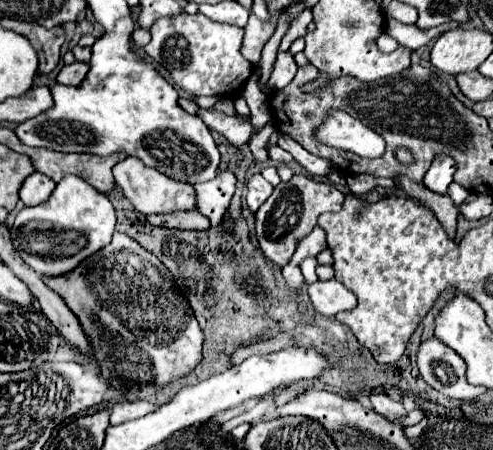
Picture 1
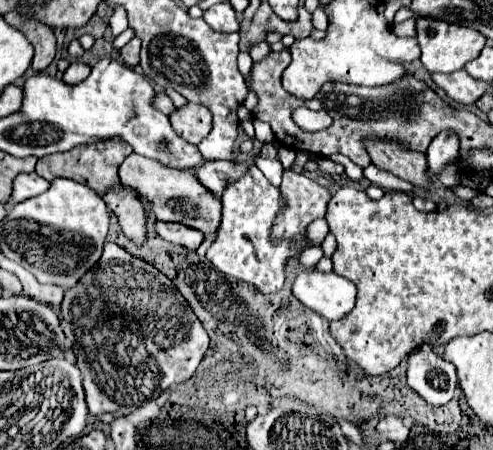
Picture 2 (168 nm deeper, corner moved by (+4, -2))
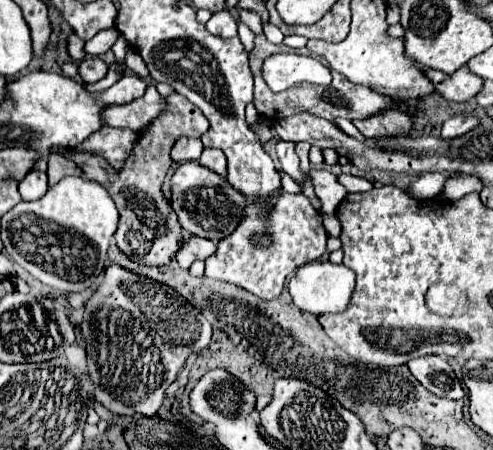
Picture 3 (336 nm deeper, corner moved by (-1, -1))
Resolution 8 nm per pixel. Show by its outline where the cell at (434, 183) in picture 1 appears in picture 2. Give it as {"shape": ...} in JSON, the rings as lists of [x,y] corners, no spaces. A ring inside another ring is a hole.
{"shape":[[[449,131],[439,133],[427,149],[429,173],[437,177],[447,165],[453,165],[457,159],[459,159],[459,139]]]}

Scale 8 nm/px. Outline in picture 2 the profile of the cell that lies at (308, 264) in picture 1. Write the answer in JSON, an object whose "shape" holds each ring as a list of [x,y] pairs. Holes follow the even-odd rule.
{"shape":[[[309,247],[309,249],[305,249],[299,257],[297,257],[297,261],[299,261],[299,265],[303,267],[303,269],[313,269],[315,265],[317,265],[317,261],[323,257],[323,251],[321,251],[321,247]]]}

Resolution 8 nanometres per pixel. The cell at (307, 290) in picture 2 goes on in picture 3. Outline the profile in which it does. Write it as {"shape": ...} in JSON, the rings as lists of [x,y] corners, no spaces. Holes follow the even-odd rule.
{"shape":[[[314,260],[310,264],[304,264],[300,266],[292,278],[290,278],[290,296],[294,300],[294,304],[306,312],[312,312],[312,314],[324,314],[324,312],[342,312],[346,310],[348,302],[350,302],[350,294],[354,292],[354,282],[356,274],[346,268],[344,264],[332,264],[330,260]]]}

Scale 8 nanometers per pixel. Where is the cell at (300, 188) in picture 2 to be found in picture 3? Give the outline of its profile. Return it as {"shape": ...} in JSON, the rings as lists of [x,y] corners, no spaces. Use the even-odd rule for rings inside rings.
{"shape":[[[280,140],[278,146],[276,146],[276,152],[278,152],[278,160],[280,160],[282,170],[284,170],[286,174],[290,174],[298,184],[302,184],[302,178],[304,178],[304,176],[302,176],[302,172],[298,170],[300,160],[298,160],[294,148],[296,148],[296,143]]]}

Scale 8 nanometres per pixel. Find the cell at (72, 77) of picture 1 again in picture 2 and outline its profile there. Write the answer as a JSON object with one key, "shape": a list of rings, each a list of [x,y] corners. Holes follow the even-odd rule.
{"shape":[[[71,61],[71,65],[69,65],[67,71],[63,73],[63,81],[65,81],[67,85],[77,85],[77,83],[81,83],[83,79],[87,79],[89,71],[91,71],[89,65],[85,65],[85,63],[81,63],[81,61]]]}

